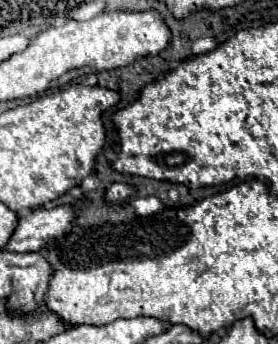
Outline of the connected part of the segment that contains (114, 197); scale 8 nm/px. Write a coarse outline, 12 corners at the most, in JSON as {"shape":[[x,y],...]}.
{"shape":[[125,183],[107,189],[107,201],[125,203],[133,189]]}

